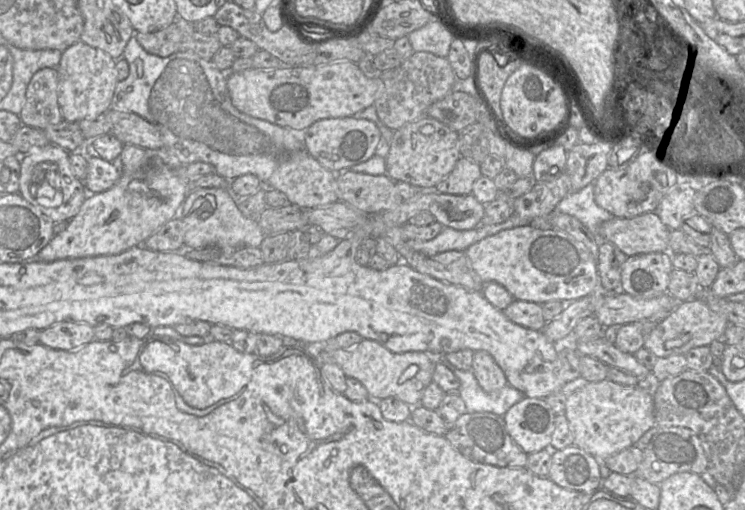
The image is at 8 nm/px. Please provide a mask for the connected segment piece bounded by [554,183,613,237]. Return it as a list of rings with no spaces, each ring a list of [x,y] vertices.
[[[594,183],[569,193],[559,201],[554,213],[568,214],[577,218],[593,235],[598,237],[600,226],[613,217],[595,202]]]

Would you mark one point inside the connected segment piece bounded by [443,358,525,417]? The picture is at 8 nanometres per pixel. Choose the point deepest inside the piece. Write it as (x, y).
(476, 400)

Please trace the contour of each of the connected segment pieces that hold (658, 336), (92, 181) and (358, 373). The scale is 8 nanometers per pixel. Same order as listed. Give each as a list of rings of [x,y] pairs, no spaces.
[[[693,298],[679,303],[668,317],[659,322],[646,335],[644,348],[658,358],[685,355],[692,348],[709,346],[715,340],[722,340],[729,324],[723,315],[711,310],[703,300]]]
[[[96,155],[87,158],[87,175],[83,183],[89,194],[102,193],[113,187],[121,177],[116,162],[106,161]]]
[[[366,338],[353,348],[335,348],[332,343],[326,343],[325,349],[328,356],[341,367],[347,377],[355,378],[365,386],[370,399],[381,401],[394,397],[411,407],[421,405],[423,391],[433,380],[436,360],[440,360],[425,352],[394,353],[376,340]]]

